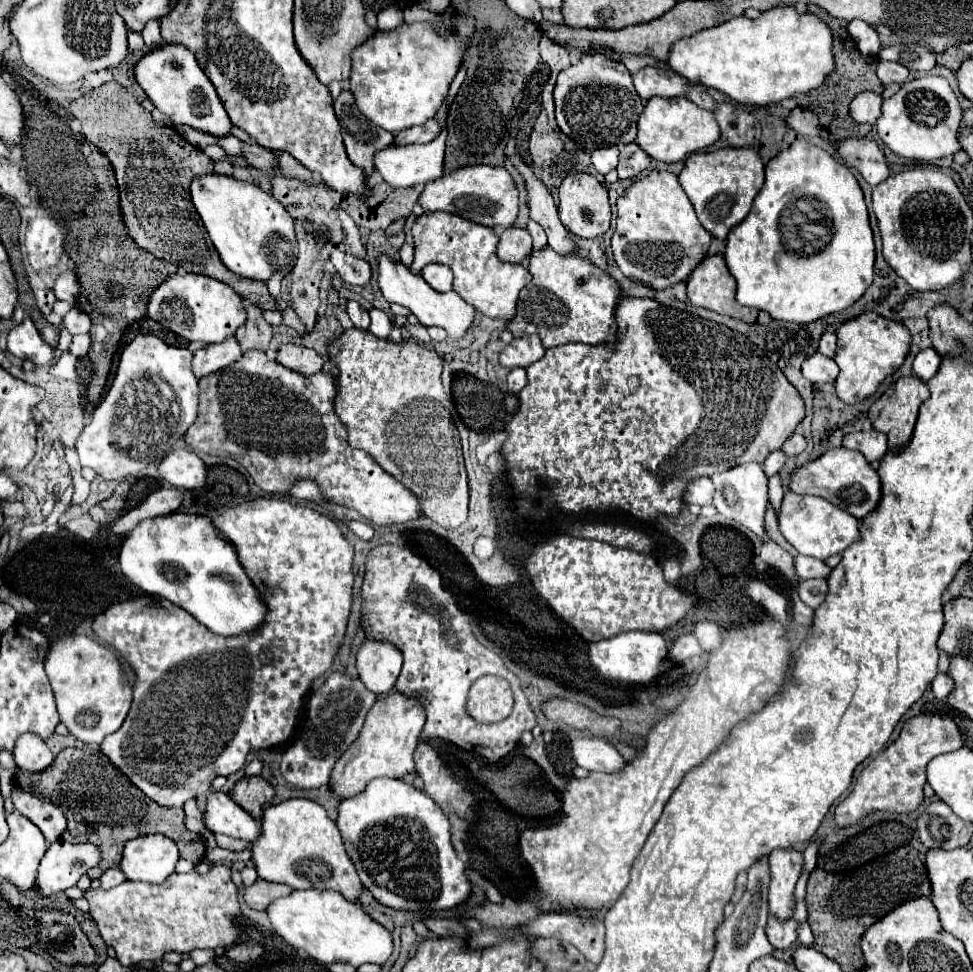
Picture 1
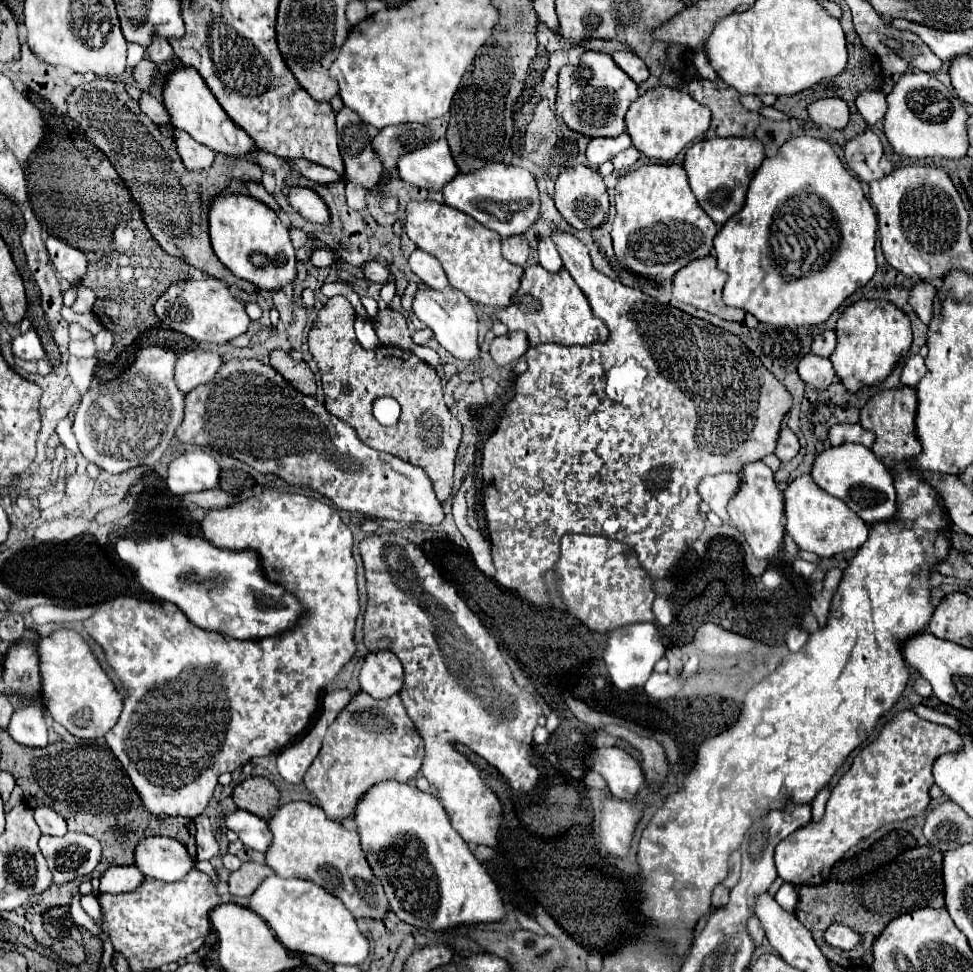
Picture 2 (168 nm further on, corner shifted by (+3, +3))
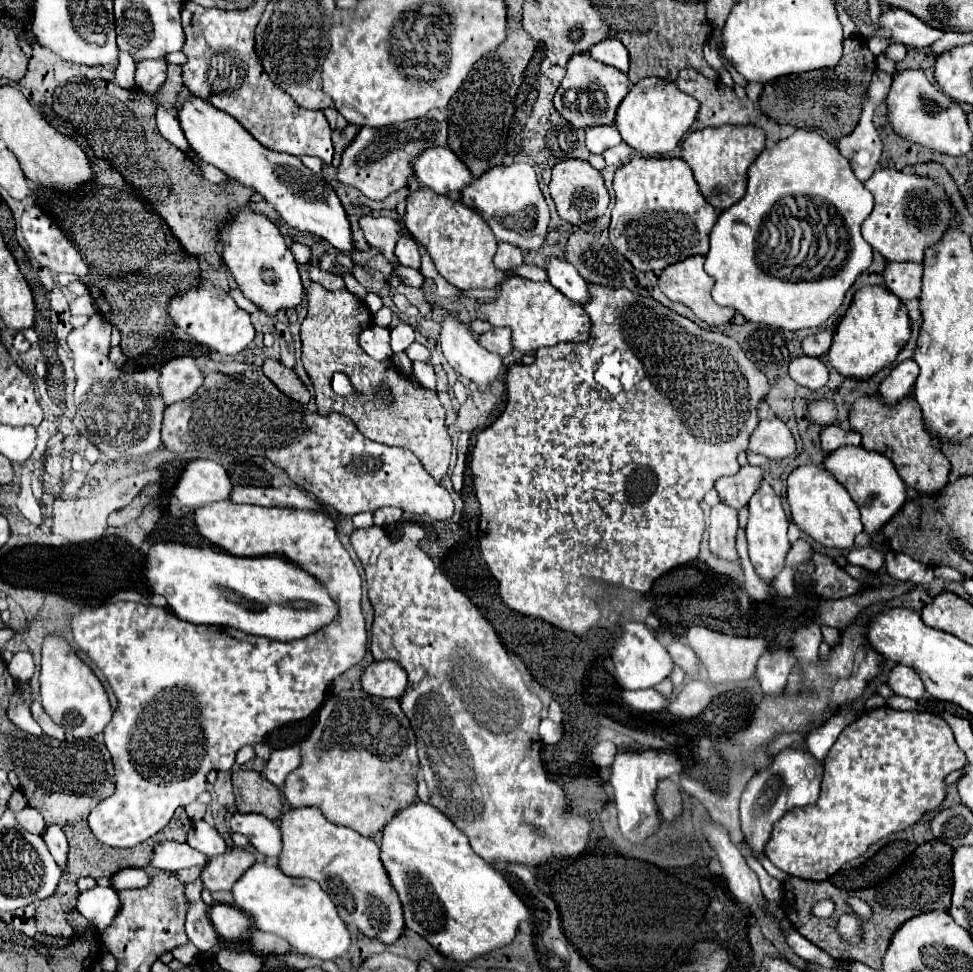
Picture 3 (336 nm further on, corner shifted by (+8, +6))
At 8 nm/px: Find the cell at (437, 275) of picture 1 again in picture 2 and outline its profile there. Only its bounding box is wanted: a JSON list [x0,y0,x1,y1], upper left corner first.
[409,249,449,289]

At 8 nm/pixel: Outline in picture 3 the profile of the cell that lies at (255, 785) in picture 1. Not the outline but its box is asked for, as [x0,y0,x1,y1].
[232,770,282,820]

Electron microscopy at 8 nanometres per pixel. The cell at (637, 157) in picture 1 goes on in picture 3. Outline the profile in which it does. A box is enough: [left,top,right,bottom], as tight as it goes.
[604,142,632,168]

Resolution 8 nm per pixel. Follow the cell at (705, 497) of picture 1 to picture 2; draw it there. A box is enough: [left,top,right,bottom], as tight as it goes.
[699,473,739,523]

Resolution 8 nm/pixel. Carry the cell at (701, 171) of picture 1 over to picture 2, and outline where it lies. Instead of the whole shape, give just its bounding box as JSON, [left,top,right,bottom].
[685,137,765,223]

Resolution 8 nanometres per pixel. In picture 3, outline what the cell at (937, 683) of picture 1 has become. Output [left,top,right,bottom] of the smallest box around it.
[886,664,926,702]

